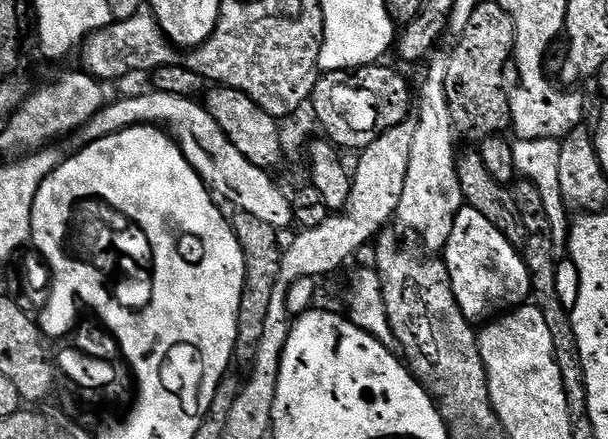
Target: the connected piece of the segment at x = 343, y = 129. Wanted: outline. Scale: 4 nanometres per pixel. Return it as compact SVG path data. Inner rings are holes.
M384 65L358 67L349 71L328 71L319 74L312 100L318 126L338 149L361 149L372 145L378 135L403 123L412 111L412 87L398 71Z

